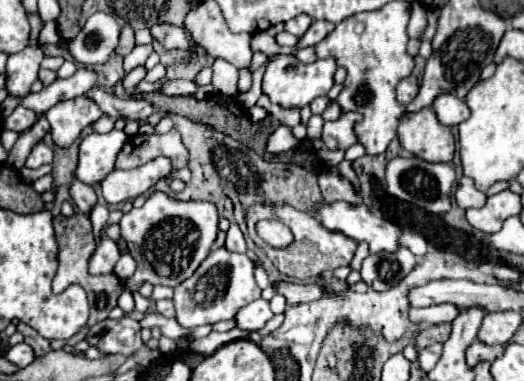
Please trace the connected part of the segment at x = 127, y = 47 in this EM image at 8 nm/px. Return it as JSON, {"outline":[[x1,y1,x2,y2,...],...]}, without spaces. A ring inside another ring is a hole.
{"outline":[[124,26,122,28,122,36,120,36,120,44,116,48,116,54,120,56,128,56,134,50,136,42,134,42,134,28,132,26]]}

